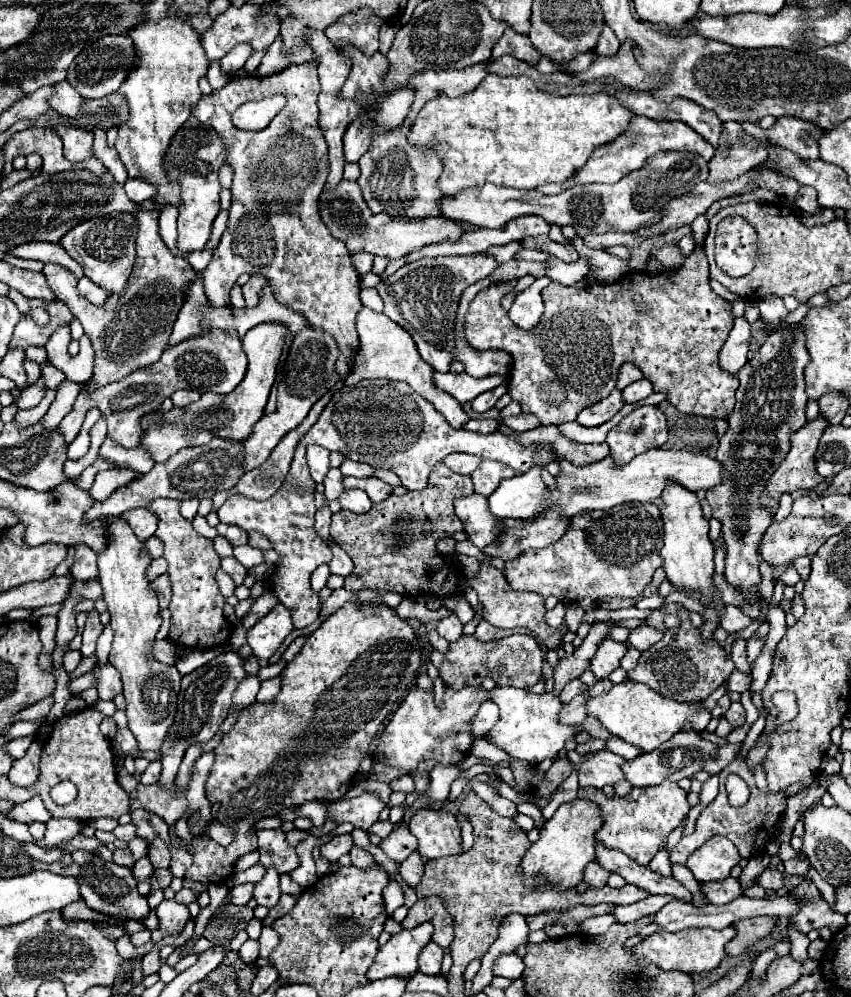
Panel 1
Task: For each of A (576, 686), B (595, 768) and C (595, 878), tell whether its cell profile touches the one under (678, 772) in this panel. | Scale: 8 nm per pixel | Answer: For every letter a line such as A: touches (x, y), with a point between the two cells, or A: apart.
A: apart
B: touches (621, 769)
C: apart

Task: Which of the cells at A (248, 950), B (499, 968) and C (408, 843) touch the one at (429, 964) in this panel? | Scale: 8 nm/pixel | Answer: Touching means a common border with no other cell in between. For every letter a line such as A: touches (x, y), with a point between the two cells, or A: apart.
A: apart
B: apart
C: apart

